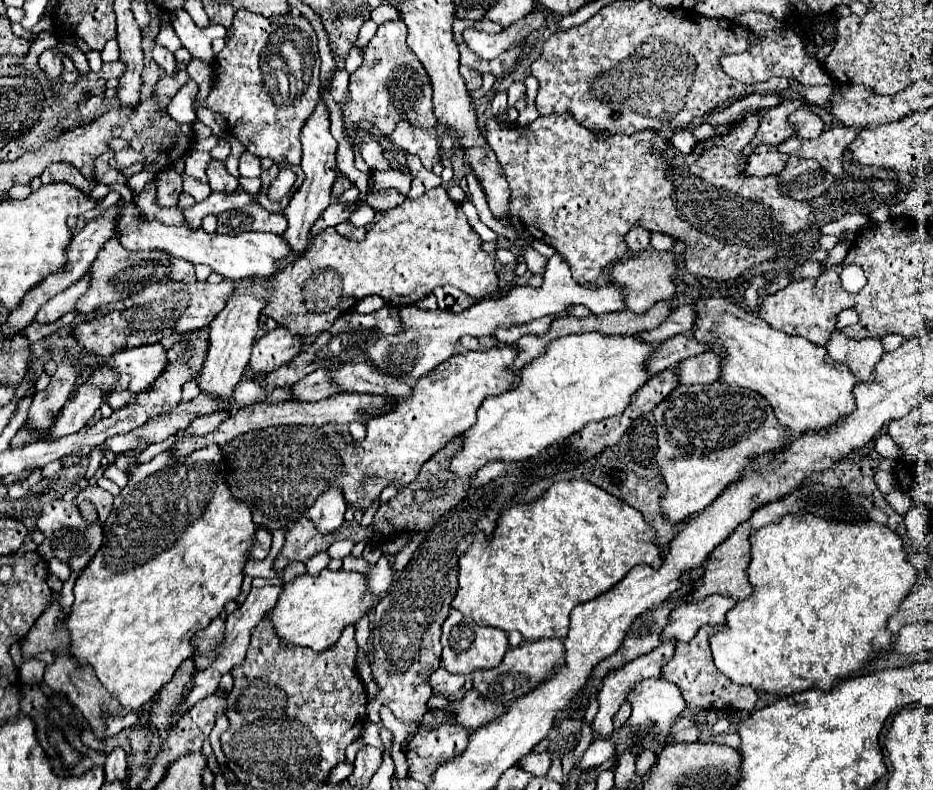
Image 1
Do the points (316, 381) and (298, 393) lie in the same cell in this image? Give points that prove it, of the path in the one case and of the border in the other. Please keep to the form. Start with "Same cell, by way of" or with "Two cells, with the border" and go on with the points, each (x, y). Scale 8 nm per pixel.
Same cell, by way of (308, 382)

